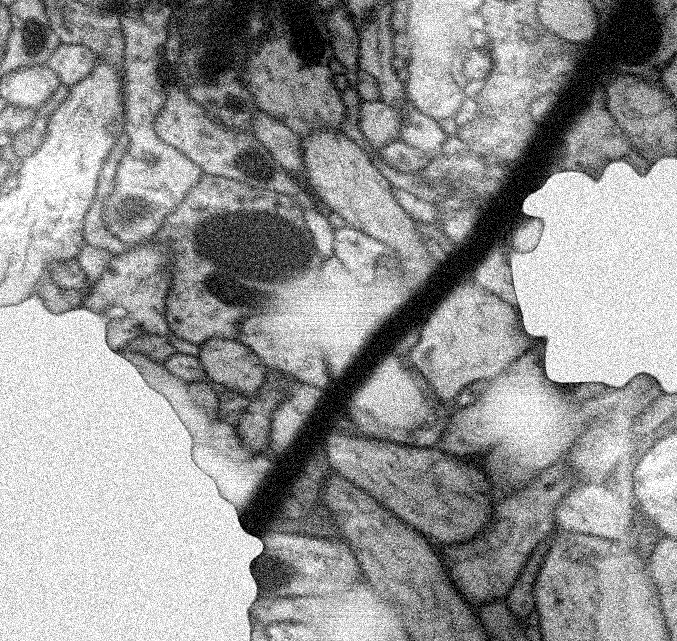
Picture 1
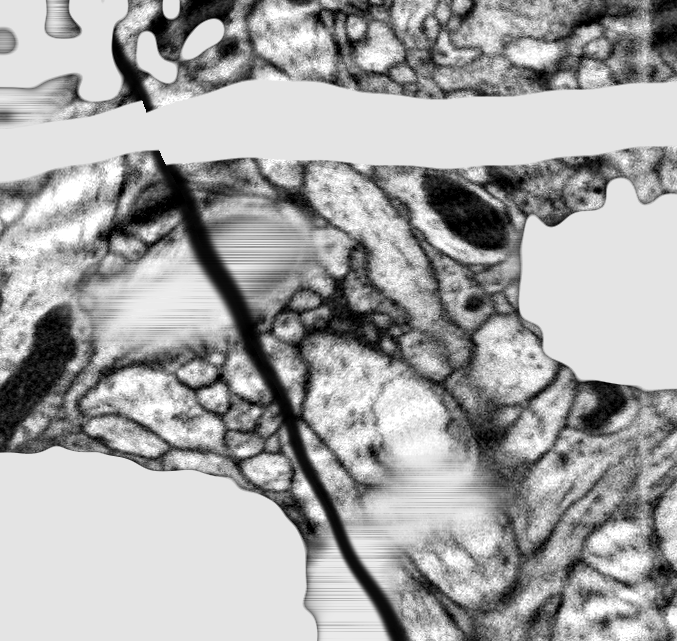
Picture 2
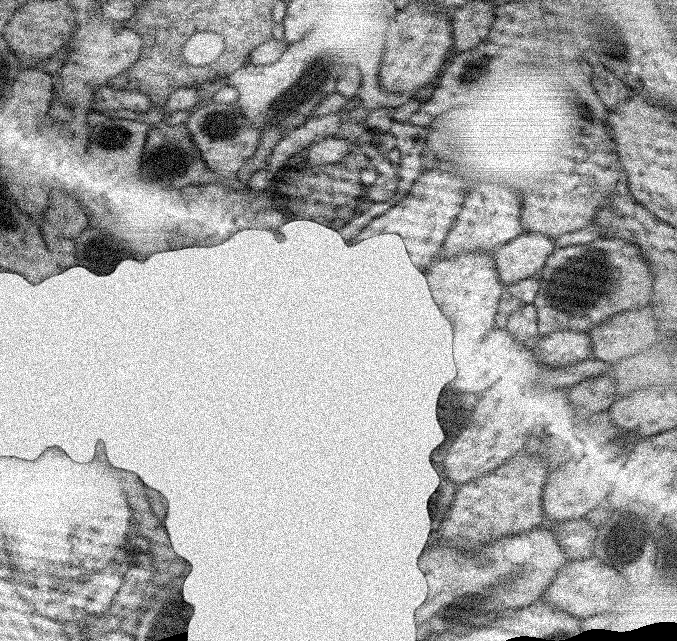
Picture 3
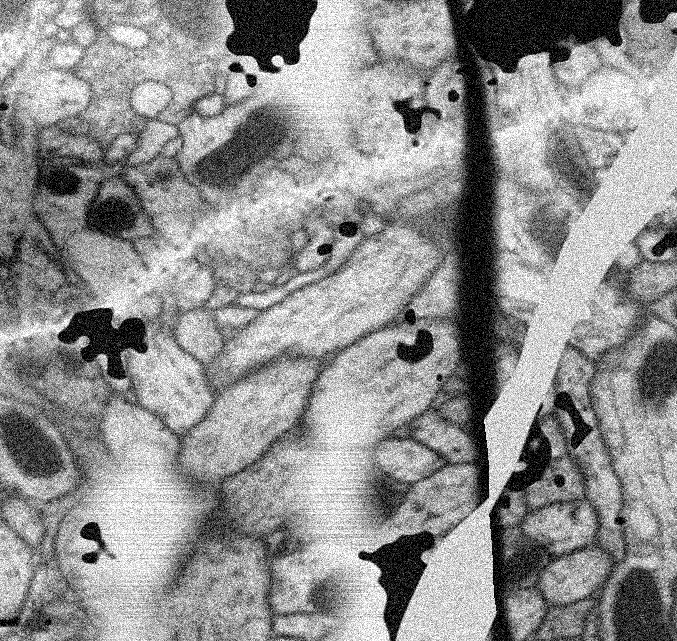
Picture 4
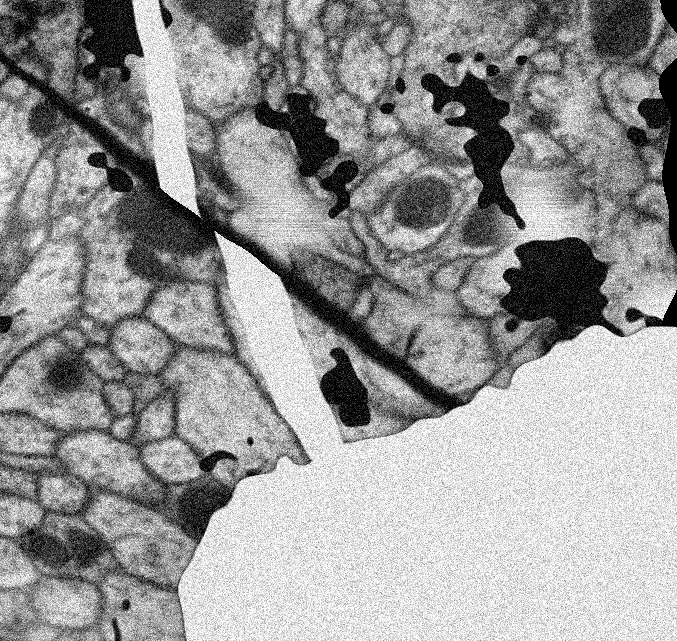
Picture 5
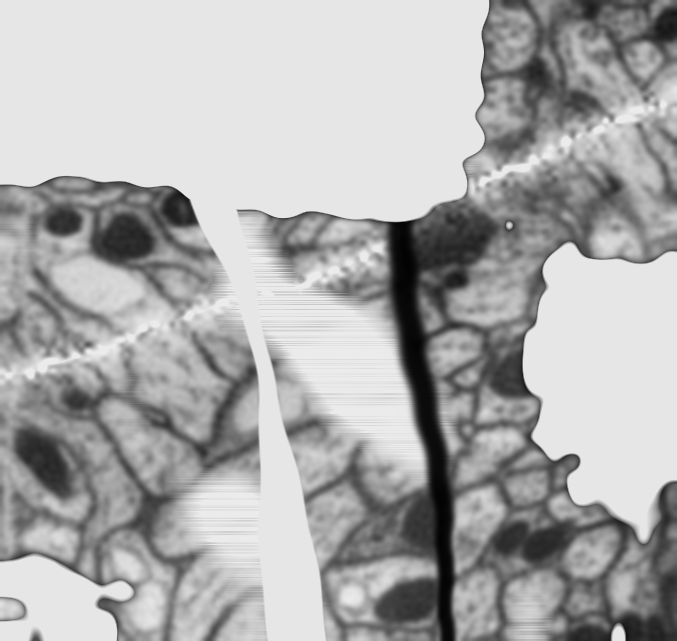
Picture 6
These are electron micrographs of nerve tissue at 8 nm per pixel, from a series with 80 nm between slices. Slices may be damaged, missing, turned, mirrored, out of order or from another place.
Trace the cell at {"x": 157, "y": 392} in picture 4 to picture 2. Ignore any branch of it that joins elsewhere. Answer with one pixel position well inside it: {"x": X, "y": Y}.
{"x": 510, "y": 362}

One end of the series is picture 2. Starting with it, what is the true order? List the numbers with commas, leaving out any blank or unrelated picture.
2, 1, 5, 6, 3, 4

